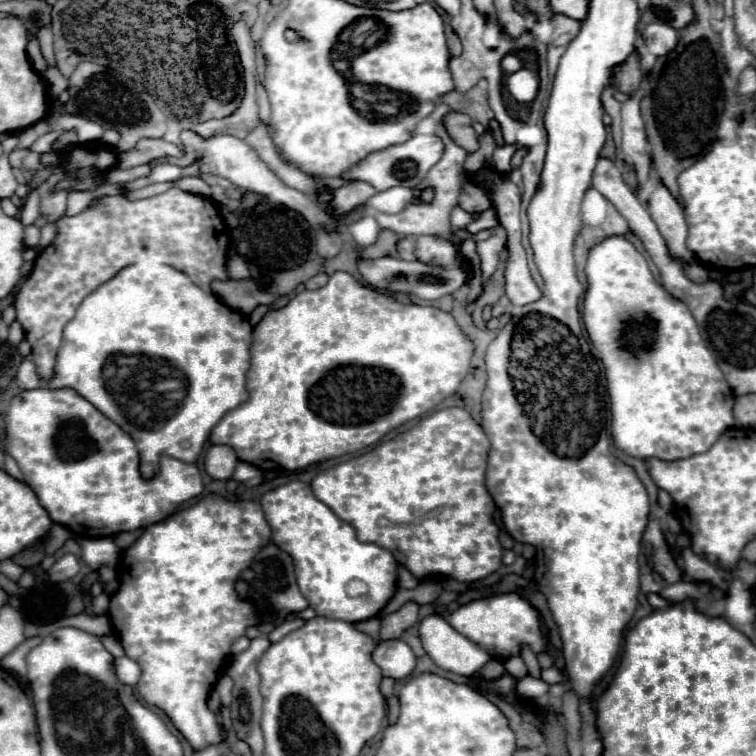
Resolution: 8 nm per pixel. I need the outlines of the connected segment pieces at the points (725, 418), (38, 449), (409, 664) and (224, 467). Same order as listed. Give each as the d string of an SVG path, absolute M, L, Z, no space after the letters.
M605 237L593 245L585 265L587 293L583 301L583 323L593 347L605 367L611 405L611 427L615 445L633 457L659 457L665 461L705 453L723 431L733 427L733 391L725 383L715 359L699 335L691 311L673 299L651 275L647 259L625 237Z
M39 387L39 389L33 389L33 391L23 391L21 395L13 397L11 399L11 405L5 413L5 425L7 425L7 451L9 455L17 461L25 481L29 483L29 487L33 489L33 493L37 495L41 507L45 507L45 511L49 513L49 517L55 521L55 523L61 523L65 525L67 529L71 529L73 533L81 535L81 537L111 537L111 535L117 535L117 533L123 533L123 531L137 531L137 529L143 529L147 525L153 525L169 515L173 515L181 503L201 495L203 491L203 481L201 481L201 473L197 469L195 463L185 463L185 461L179 461L179 459L173 459L173 457L161 457L159 461L159 469L155 471L153 477L145 479L141 475L141 455L139 455L139 449L135 445L135 441L131 439L129 433L125 433L119 425L115 425L111 419L107 419L105 415L101 415L89 401L85 401L83 397L79 397L75 391L71 389L45 389L45 387Z
M393 639L393 641L381 641L375 647L373 661L377 663L377 667L381 667L383 677L393 677L399 681L413 673L417 657L413 655L407 643L403 643L401 639Z
M211 445L205 453L205 471L213 479L231 479L237 465L237 455L231 447Z

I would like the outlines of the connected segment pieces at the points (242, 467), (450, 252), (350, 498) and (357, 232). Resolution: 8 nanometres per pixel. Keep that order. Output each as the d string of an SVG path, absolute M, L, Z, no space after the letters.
M239 463L237 465L237 471L233 475L235 481L245 483L245 485L259 485L261 483L261 477L263 477L263 473L257 467L249 465L249 463Z
M423 235L417 237L415 257L421 263L437 263L437 267L449 267L457 261L457 247L447 239Z
M447 407L423 417L415 427L377 445L373 451L321 471L311 481L311 487L317 499L321 499L339 519L357 529L361 541L389 549L397 563L407 567L417 581L429 575L443 575L473 583L497 571L503 555L497 539L499 529L493 523L495 505L485 489L487 449L489 439L479 423L475 423L465 409Z
M363 217L363 219L347 225L347 231L359 247L367 247L377 241L377 235L381 229L373 217Z

